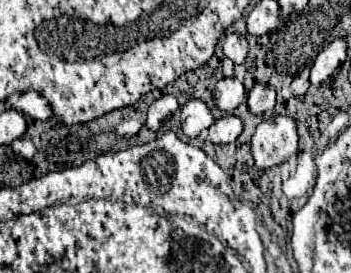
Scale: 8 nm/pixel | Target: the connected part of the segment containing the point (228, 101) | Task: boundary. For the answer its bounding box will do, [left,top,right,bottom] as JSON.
[215,77,245,113]

